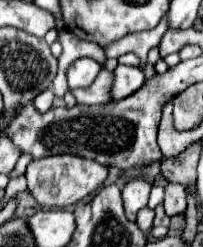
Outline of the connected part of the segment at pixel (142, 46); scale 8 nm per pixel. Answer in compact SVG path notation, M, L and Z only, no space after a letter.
M166 16L162 18L162 22L150 30L150 32L142 32L142 34L128 34L116 42L112 42L110 46L104 48L104 54L106 58L118 58L122 54L128 54L128 52L134 52L142 62L146 62L146 54L148 50L156 48L160 38L164 36L166 32Z

